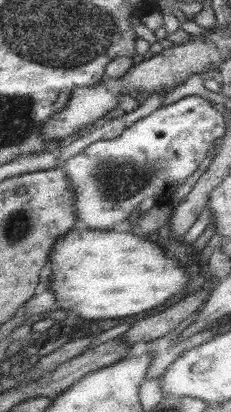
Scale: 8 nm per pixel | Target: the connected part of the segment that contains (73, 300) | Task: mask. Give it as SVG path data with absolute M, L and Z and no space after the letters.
M125 227L108 230L72 230L59 236L53 243L48 255L50 279L47 290L54 295L55 308L75 313L86 320L104 320L134 316L149 312L172 295L180 294L186 288L190 276L182 270L182 263L168 258L161 247L149 241L145 234L132 232Z

